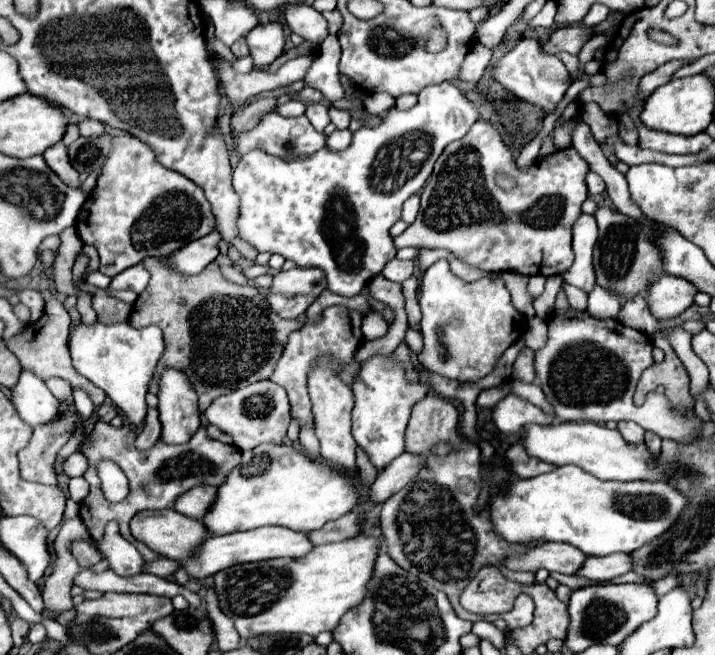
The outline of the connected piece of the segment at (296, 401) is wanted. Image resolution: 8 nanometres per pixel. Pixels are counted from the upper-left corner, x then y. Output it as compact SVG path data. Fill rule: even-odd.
M328 306L320 314L320 320L310 322L310 324L306 322L302 330L292 332L292 336L288 338L288 342L284 346L284 352L282 352L278 364L276 364L276 372L270 376L270 380L276 382L276 384L280 384L288 392L288 400L292 404L292 412L300 420L300 426L314 425L311 412L312 405L307 389L308 368L312 366L314 356L328 354L328 356L340 358L346 364L344 370L340 372L340 376L342 376L342 380L346 384L352 384L352 376L356 374L356 368L360 366L354 360L354 354L356 354L356 350L358 350L358 346L362 342L360 320L362 320L362 314L358 314L358 312L346 310L344 306Z

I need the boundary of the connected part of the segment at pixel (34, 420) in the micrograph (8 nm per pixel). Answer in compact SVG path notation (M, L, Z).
M22 370L18 384L12 388L12 404L20 418L30 426L50 424L56 416L62 416L60 402L52 396L46 384L26 370Z

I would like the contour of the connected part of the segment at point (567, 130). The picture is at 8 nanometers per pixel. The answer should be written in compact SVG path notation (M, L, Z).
M564 124L562 128L556 128L554 130L554 142L560 146L560 148L568 148L570 146L570 140L572 140L572 124Z

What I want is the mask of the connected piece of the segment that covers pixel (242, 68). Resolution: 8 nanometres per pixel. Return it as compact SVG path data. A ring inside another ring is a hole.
M250 55L241 59L237 59L233 62L227 61L224 58L222 58L222 60L230 64L239 73L248 73L254 68L253 60Z

